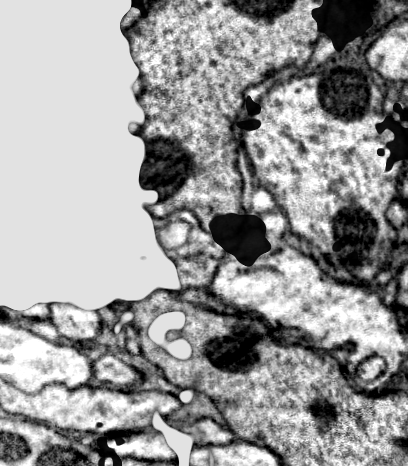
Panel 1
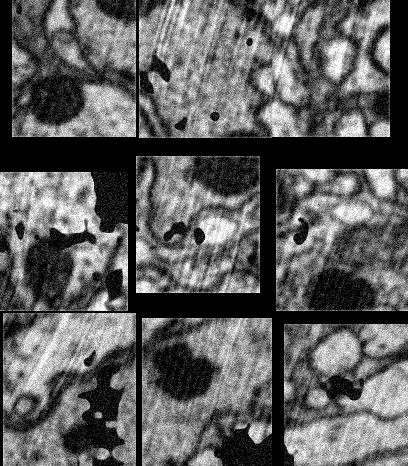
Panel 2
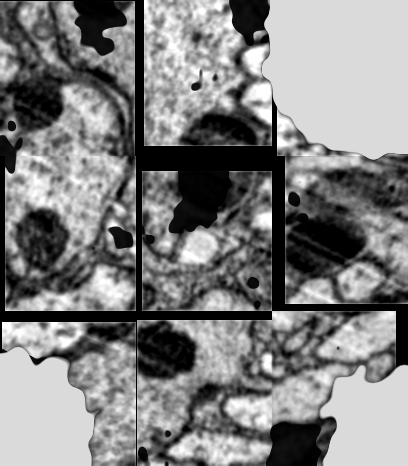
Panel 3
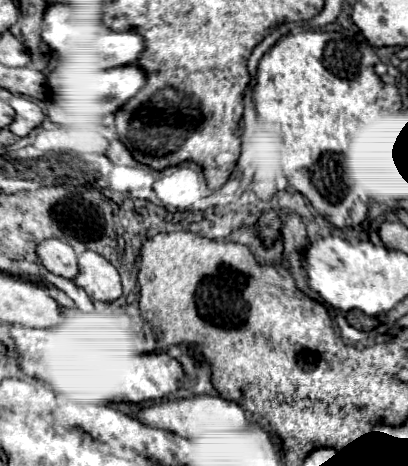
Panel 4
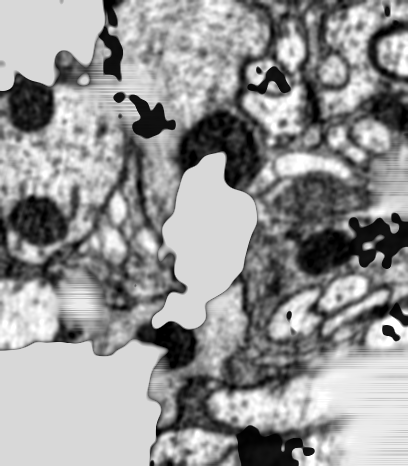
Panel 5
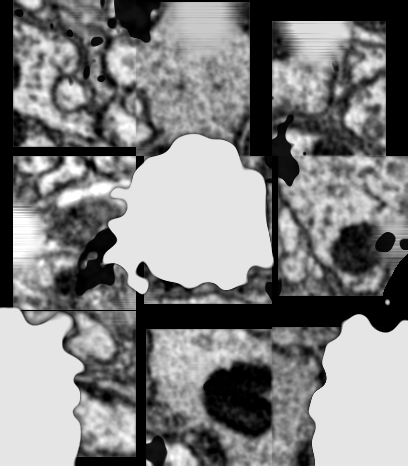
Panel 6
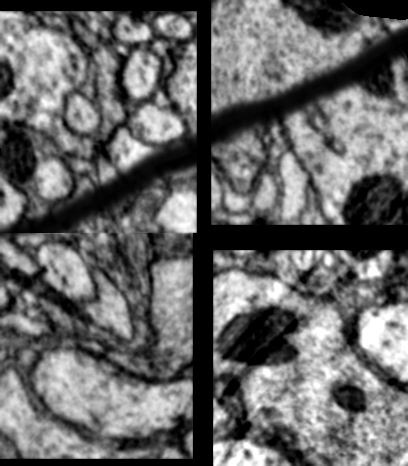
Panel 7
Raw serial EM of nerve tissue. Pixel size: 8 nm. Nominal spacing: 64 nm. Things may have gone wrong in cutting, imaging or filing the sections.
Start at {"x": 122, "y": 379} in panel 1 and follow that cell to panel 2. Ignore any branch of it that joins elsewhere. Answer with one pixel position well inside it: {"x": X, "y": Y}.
{"x": 318, "y": 398}

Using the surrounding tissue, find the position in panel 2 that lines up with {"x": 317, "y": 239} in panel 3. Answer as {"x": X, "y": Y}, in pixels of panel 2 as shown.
{"x": 333, "y": 292}

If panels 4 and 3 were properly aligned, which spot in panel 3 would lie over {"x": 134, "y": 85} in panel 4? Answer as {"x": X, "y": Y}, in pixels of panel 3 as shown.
{"x": 243, "y": 99}

